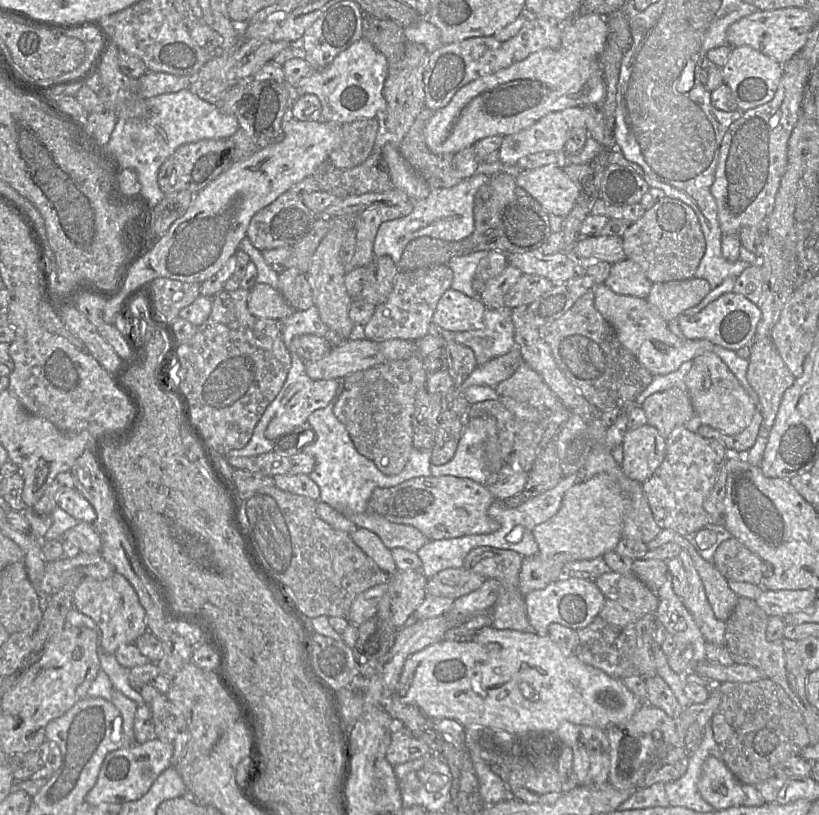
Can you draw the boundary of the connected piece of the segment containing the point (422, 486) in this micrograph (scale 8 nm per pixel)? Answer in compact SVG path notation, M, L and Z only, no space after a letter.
M450 475L415 477L390 488L375 488L368 500L367 511L393 523L414 526L428 540L441 540L499 530L500 523L488 515L494 501L486 485L468 478Z

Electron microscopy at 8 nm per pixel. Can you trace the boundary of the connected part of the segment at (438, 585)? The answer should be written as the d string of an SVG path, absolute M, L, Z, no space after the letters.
M464 567L440 571L426 584L426 593L432 596L457 599L477 590L486 579Z

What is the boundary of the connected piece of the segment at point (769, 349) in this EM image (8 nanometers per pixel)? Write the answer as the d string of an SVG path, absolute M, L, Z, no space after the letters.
M770 338L753 340L748 361L747 381L758 396L762 424L770 431L783 394L796 378L785 365Z

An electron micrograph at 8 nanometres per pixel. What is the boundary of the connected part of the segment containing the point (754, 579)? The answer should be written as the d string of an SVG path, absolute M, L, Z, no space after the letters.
M734 537L717 545L712 563L728 581L759 585L763 578L773 574L770 564Z

